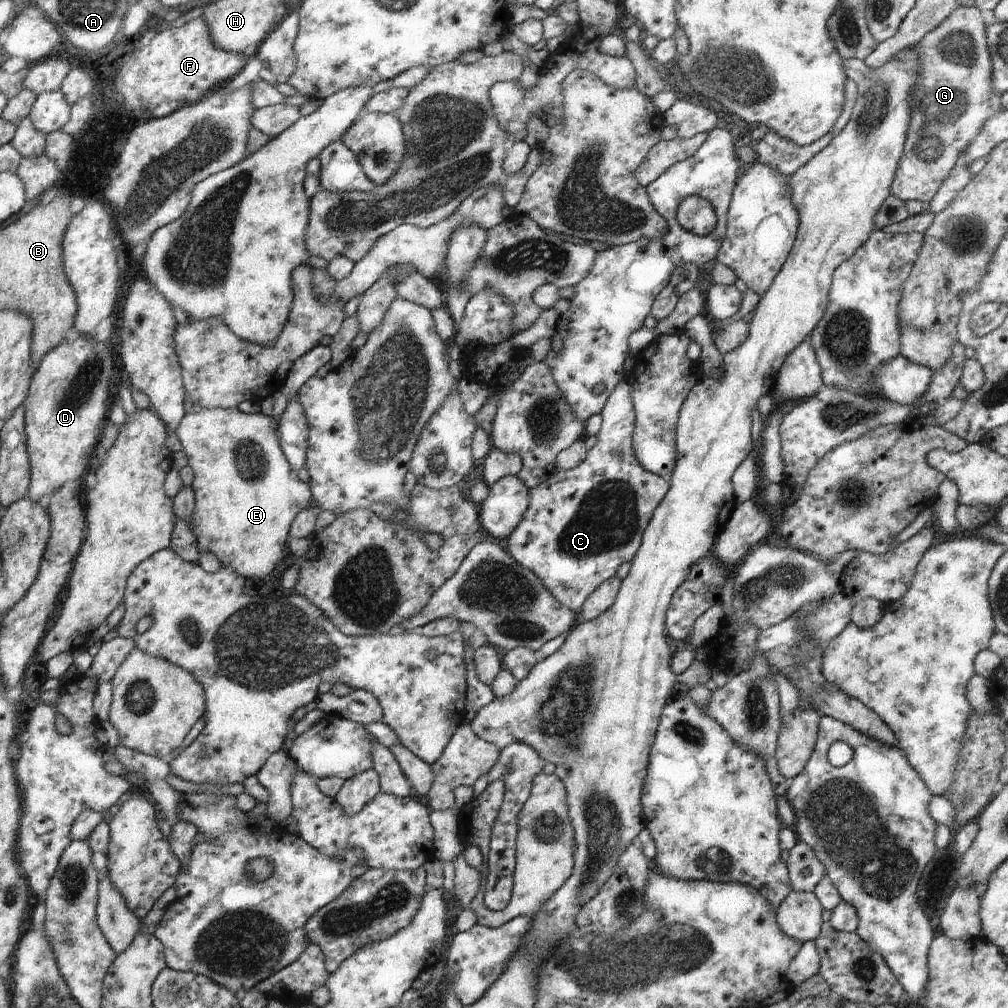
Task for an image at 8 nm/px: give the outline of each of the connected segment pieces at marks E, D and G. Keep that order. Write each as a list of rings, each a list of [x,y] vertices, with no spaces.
[[[278,390],[275,394],[275,406],[273,414],[271,416],[265,416],[261,412],[258,413],[244,413],[241,412],[237,407],[233,408],[221,408],[215,407],[212,409],[200,409],[199,407],[193,406],[192,410],[185,412],[185,416],[182,418],[180,425],[176,428],[176,436],[180,443],[182,443],[182,451],[188,458],[188,465],[193,469],[193,478],[191,490],[195,495],[195,506],[194,513],[191,517],[191,532],[194,534],[199,554],[204,551],[210,551],[215,554],[222,565],[231,567],[239,576],[244,579],[251,578],[254,581],[260,581],[265,576],[268,576],[273,570],[282,563],[282,560],[286,558],[288,552],[288,536],[289,531],[294,521],[294,518],[303,509],[314,510],[315,504],[314,499],[311,496],[308,484],[302,482],[296,477],[290,464],[286,461],[282,450],[280,449],[279,435],[277,429],[279,428],[279,421],[281,420],[282,414],[287,408],[287,399],[281,394],[281,390]]]
[[[80,335],[74,342],[64,342],[46,353],[34,369],[30,388],[23,405],[25,412],[26,448],[30,459],[30,486],[28,498],[40,504],[42,498],[51,497],[66,484],[85,478],[89,472],[92,452],[100,442],[109,420],[110,380],[114,374],[108,341],[96,342],[92,335]]]
[[[957,7],[942,24],[912,49],[921,61],[919,80],[917,86],[910,91],[911,122],[904,151],[891,185],[891,194],[905,203],[908,200],[919,200],[927,205],[951,174],[961,153],[981,134],[983,125],[1004,108],[1001,94],[993,89],[993,65],[987,46],[986,25],[977,7]]]

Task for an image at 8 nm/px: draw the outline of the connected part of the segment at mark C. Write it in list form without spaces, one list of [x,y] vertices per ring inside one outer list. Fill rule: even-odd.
[[[626,379],[621,380],[600,414],[602,423],[596,444],[579,466],[558,471],[529,490],[528,509],[506,540],[506,550],[512,559],[530,570],[560,607],[568,608],[574,614],[580,612],[584,602],[600,584],[615,576],[622,564],[634,559],[654,510],[670,490],[668,481],[645,470],[635,458],[632,447],[635,411],[629,391]]]

